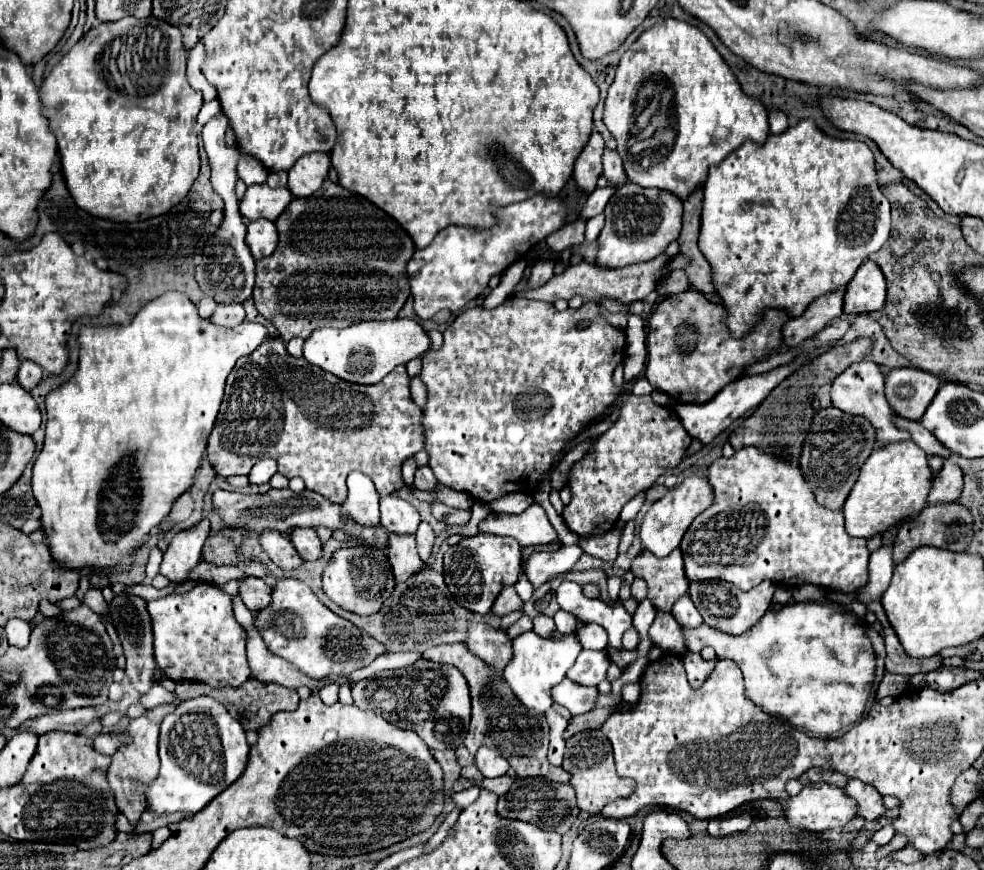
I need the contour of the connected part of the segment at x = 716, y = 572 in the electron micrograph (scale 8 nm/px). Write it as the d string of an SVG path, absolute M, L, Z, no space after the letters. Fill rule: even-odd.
M745 446L731 458L717 458L707 468L707 482L713 488L715 500L693 520L679 546L689 580L719 578L741 590L751 590L763 580L785 586L807 582L843 594L853 594L867 582L869 550L865 538L853 538L847 534L841 510L829 510L815 502L815 494L803 476L799 462L763 452L757 446Z

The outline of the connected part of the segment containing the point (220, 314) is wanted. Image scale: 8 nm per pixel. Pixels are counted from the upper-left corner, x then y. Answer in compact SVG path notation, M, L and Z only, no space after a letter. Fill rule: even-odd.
M217 304L211 320L221 326L237 326L239 322L245 320L245 310L241 304Z

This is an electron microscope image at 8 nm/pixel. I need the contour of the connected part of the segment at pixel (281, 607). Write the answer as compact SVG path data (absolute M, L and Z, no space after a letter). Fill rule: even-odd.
M295 578L277 580L277 586L271 592L271 604L255 614L255 628L261 632L261 638L271 654L287 660L309 678L351 674L357 668L369 666L379 654L385 652L383 644L369 638L369 634L359 630L349 620L333 614L319 602L303 580Z

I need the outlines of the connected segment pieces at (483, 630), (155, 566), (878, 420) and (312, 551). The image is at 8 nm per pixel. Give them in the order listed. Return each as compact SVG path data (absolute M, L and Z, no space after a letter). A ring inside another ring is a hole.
M471 622L463 642L471 654L489 662L495 670L503 670L513 656L513 642L503 630L495 630L485 622Z
M153 546L153 548L151 548L151 554L149 554L149 562L147 562L147 584L159 574L161 556L163 556L163 552L161 552L157 546Z
M861 360L861 362L855 362L851 364L845 372L841 372L835 380L833 380L833 388L831 388L831 400L833 400L833 406L849 412L849 414L859 414L859 416L865 416L875 428L877 428L877 444L879 446L885 446L885 444L891 444L891 442L899 442L899 440L907 440L909 438L909 432L905 430L899 430L895 424L893 424L893 410L891 410L891 416L889 416L889 404L885 400L885 394L883 394L883 382L885 382L885 376L881 374L879 370L879 364L871 362L871 360Z
M293 528L291 542L303 560L317 560L321 556L321 540L313 528Z

